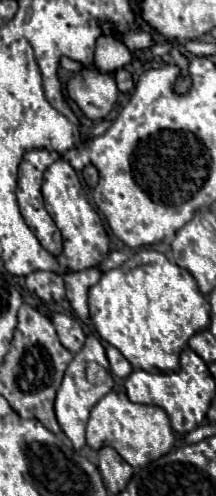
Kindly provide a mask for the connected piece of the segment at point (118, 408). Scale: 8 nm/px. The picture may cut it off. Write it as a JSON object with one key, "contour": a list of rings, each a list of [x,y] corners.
{"contour":[[[110,391],[90,411],[86,425],[86,445],[90,447],[90,451],[98,451],[108,445],[116,449],[118,455],[132,467],[146,467],[148,463],[170,451],[170,447],[174,445],[174,433],[164,409],[156,405],[132,403],[126,393]]]}

